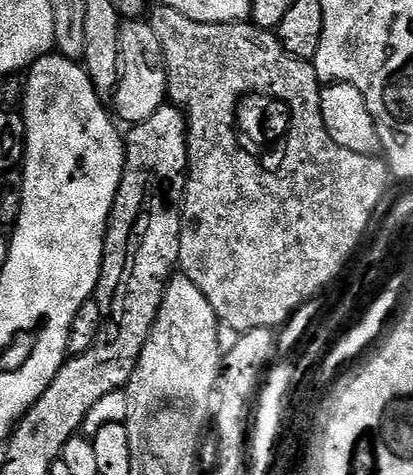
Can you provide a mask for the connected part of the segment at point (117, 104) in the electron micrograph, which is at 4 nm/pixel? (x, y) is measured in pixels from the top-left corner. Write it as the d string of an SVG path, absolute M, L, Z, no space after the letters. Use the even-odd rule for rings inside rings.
M137 20L126 21L123 24L120 31L120 55L122 59L118 85L114 88L112 98L115 109L113 112L119 122L126 121L127 126L139 125L144 123L144 119L152 119L152 115L156 115L156 111L160 111L160 107L167 104L168 79L164 51L150 24Z

